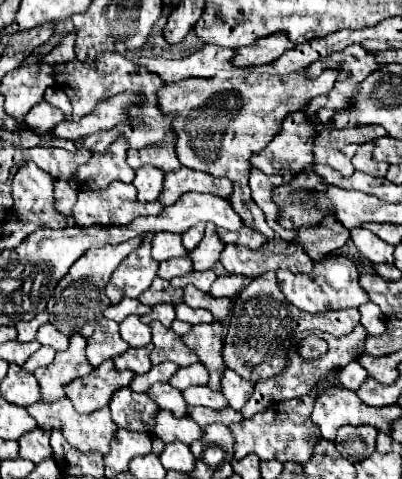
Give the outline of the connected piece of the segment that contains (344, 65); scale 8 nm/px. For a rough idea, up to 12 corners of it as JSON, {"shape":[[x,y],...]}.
{"shape":[[359,45],[317,59],[307,75],[339,69],[331,93],[315,97],[307,111],[347,107],[357,83],[381,65]]}

